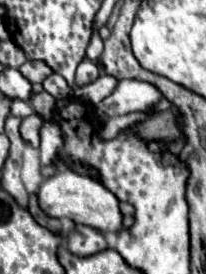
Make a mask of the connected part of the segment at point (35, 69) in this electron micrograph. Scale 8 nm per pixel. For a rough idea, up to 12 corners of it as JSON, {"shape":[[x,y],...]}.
{"shape":[[25,61],[19,67],[31,83],[43,83],[53,73],[43,61]]}

